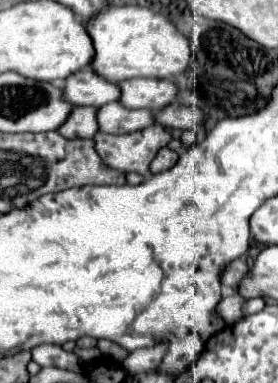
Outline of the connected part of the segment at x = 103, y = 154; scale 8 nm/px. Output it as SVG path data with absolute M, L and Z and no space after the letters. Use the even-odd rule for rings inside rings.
M156 124L130 134L98 134L96 150L106 166L122 172L138 172L150 176L150 162L156 152L170 142L170 132Z

